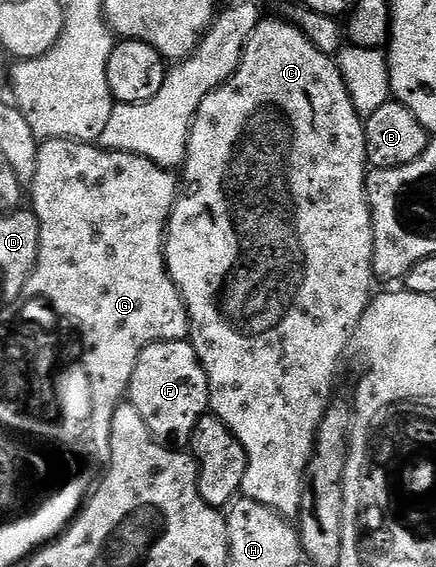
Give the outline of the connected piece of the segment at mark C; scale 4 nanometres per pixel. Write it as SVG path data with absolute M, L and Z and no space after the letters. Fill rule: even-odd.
M262 18L251 33L251 37L245 42L245 52L233 76L222 87L217 87L210 95L203 97L203 105L199 105L197 115L193 119L193 124L189 130L187 153L185 154L185 162L183 164L185 179L187 182L193 183L193 188L190 191L182 190L178 194L177 200L173 203L173 211L169 215L169 223L165 226L164 248L165 269L168 271L173 284L179 289L181 300L185 302L185 308L189 314L188 342L193 344L195 353L207 373L207 381L209 382L209 411L217 415L219 421L223 421L223 425L227 425L227 429L231 429L231 433L237 438L239 445L243 445L243 449L247 453L247 473L243 473L243 485L241 486L240 494L250 498L251 501L257 501L263 506L270 507L271 510L284 517L295 517L301 511L301 494L303 493L305 470L309 464L309 458L313 455L313 442L317 436L319 421L323 421L325 410L329 408L330 402L334 398L333 378L337 375L337 366L341 363L341 354L344 351L346 354L347 348L350 346L353 330L359 325L363 313L368 309L371 300L374 298L375 290L373 291L373 283L375 284L375 276L373 273L373 211L369 207L369 195L365 192L367 160L365 157L365 125L363 116L355 109L355 105L347 93L347 85L343 81L341 71L337 67L336 62L319 49L315 49L315 45L311 45L311 41L307 41L305 34L295 24L291 21L286 21L284 18L282 19Z

